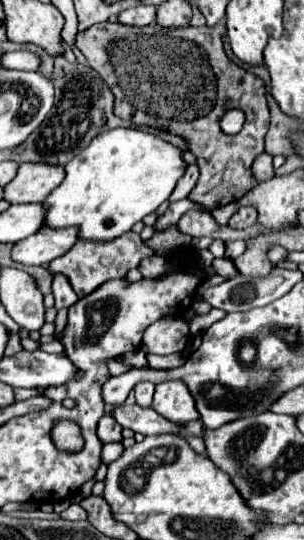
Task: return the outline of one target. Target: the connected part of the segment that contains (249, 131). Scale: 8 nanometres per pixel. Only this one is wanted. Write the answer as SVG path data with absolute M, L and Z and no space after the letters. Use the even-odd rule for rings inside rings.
M99 22L83 32L77 32L77 38L75 38L75 46L83 52L83 56L87 58L87 64L99 72L99 76L107 82L107 86L111 88L111 92L115 94L115 114L119 114L119 118L131 118L135 124L141 124L141 126L153 126L153 128L163 128L163 130L171 130L171 132L177 132L177 134L185 134L185 138L189 140L189 148L191 152L197 156L197 166L199 166L199 182L197 186L193 188L193 192L189 194L191 200L203 204L205 208L213 210L217 206L225 206L229 202L237 202L243 194L247 194L253 186L257 186L257 182L253 180L251 176L251 162L263 152L263 138L267 134L267 128L269 128L269 106L267 106L267 88L265 88L265 82L263 78L251 74L249 70L237 66L225 52L223 48L223 36L227 34L227 26L225 24L217 24L213 28L209 26L201 26L201 28L195 28L195 26L185 26L185 28L165 28L165 26L159 26L159 24L149 24L149 26L125 26L125 24L119 24L119 22ZM235 106L241 106L241 110L245 112L245 126L243 126L243 132L235 134L235 136L229 136L221 130L219 122L221 122L221 116L227 112L227 110L233 110Z

